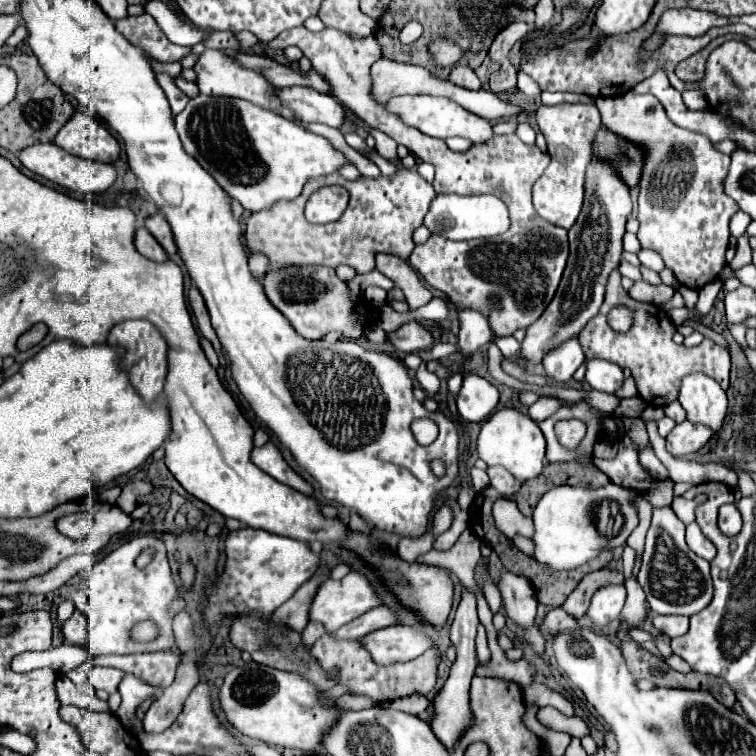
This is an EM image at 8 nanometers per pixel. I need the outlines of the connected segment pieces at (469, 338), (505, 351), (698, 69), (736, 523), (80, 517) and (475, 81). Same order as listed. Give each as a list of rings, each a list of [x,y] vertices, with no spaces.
[[[471,308],[457,310],[457,322],[459,322],[459,348],[465,356],[471,356],[479,346],[491,344],[495,340],[489,320],[479,310]]]
[[[509,336],[509,338],[497,338],[497,346],[499,346],[499,350],[501,350],[501,354],[505,358],[513,358],[521,350],[521,344],[513,336]]]
[[[726,35],[716,38],[711,41],[707,47],[701,50],[701,52],[697,52],[697,54],[693,54],[691,58],[687,58],[685,62],[681,62],[681,64],[677,66],[677,76],[679,76],[683,82],[699,82],[699,80],[703,80],[707,59],[710,53],[714,48],[717,48],[725,41],[732,39],[732,37],[734,38],[732,35]]]
[[[725,504],[719,508],[719,528],[725,536],[735,536],[741,530],[741,514],[735,504]]]
[[[77,512],[64,516],[55,522],[60,533],[73,540],[81,540],[89,532],[93,516],[88,512]]]
[[[453,66],[453,70],[451,70],[451,74],[449,74],[449,80],[453,82],[453,84],[459,84],[459,86],[463,86],[463,88],[469,88],[469,90],[477,90],[477,88],[481,88],[481,80],[477,78],[477,74],[475,74],[475,70],[471,70],[469,66]]]

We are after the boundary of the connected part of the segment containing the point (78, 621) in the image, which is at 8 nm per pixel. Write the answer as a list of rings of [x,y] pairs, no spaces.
[[[75,610],[73,616],[61,628],[65,640],[69,644],[85,644],[87,640],[87,618],[81,610]]]

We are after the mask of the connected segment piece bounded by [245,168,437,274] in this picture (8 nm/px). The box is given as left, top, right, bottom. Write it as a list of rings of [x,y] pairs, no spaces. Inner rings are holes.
[[[401,168],[393,176],[379,176],[379,178],[359,178],[357,182],[349,182],[343,176],[325,176],[323,180],[313,180],[303,188],[301,196],[275,204],[267,212],[251,214],[245,230],[247,246],[251,250],[259,250],[267,254],[273,268],[283,264],[321,264],[321,266],[339,266],[347,264],[357,270],[357,274],[371,272],[375,268],[375,254],[389,252],[401,256],[403,260],[409,258],[411,250],[415,248],[411,234],[415,228],[423,224],[423,216],[435,198],[433,186],[413,168]],[[339,184],[349,192],[349,206],[337,222],[329,224],[309,224],[303,218],[303,208],[307,198],[315,192],[315,188]]]

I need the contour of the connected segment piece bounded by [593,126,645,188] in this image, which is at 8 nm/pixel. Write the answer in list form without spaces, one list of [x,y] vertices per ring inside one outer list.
[[[605,126],[599,128],[593,142],[593,156],[597,160],[609,164],[629,188],[639,186],[645,164],[645,150],[639,144],[617,136]]]

